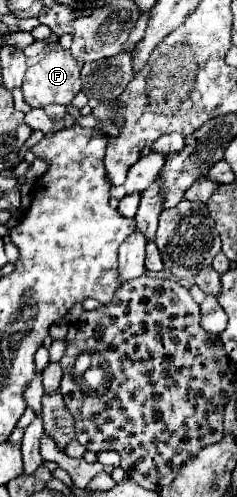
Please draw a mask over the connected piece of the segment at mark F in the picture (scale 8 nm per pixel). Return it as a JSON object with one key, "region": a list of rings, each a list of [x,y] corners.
{"region":[[[54,49],[50,53],[46,53],[40,63],[28,67],[28,71],[26,71],[26,77],[24,77],[24,83],[22,83],[26,103],[30,107],[44,107],[44,105],[50,105],[50,103],[70,105],[72,99],[80,91],[80,69],[82,67],[84,67],[84,61],[74,59],[70,51]]]}

